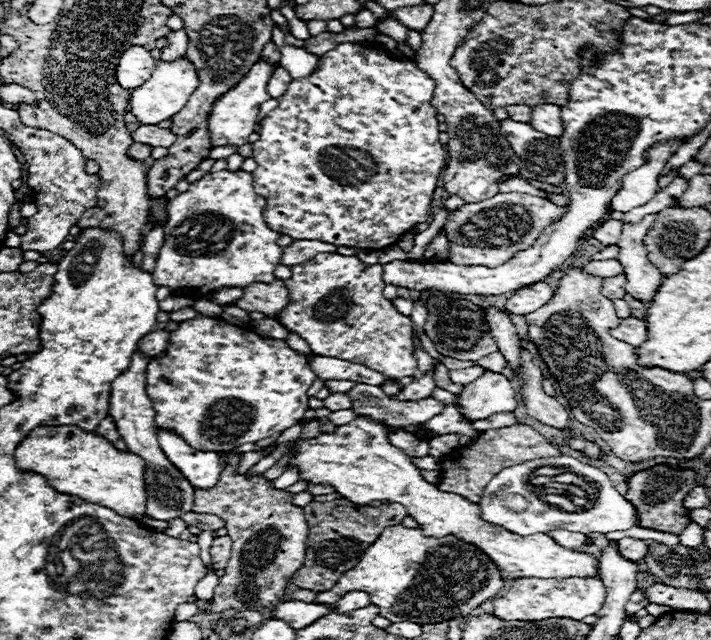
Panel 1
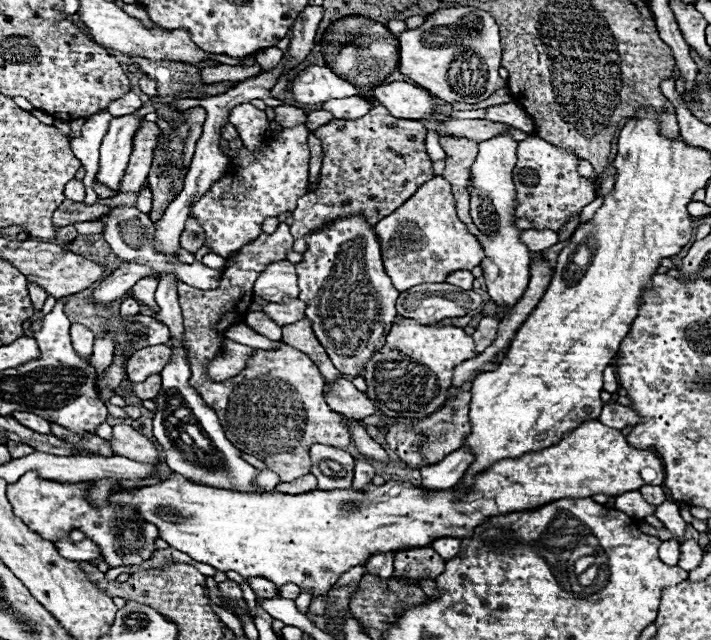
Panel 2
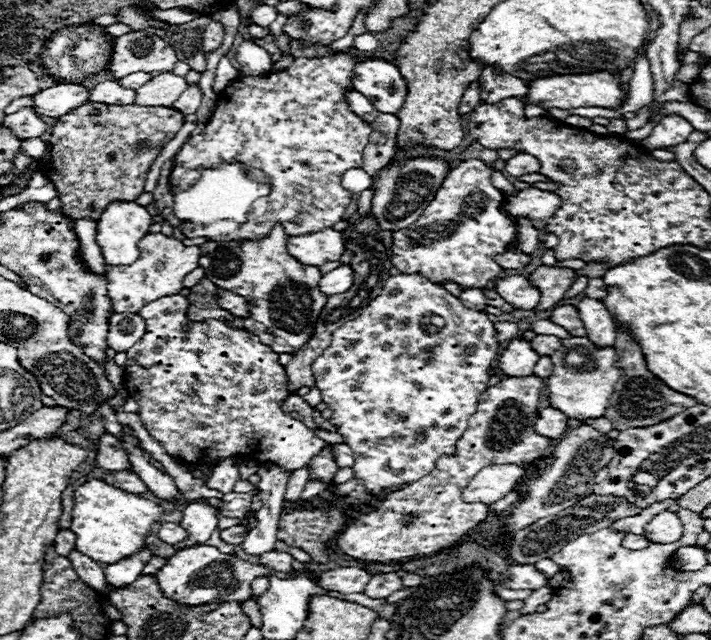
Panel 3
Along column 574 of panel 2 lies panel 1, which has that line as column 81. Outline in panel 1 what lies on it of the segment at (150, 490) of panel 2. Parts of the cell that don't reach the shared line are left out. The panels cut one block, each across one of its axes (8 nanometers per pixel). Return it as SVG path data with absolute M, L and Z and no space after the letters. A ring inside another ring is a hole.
M38 426L16 446L14 458L22 472L42 474L48 486L58 492L86 498L86 502L106 506L132 520L146 514L146 462L132 452L116 450L112 442L96 432L86 432L78 426Z

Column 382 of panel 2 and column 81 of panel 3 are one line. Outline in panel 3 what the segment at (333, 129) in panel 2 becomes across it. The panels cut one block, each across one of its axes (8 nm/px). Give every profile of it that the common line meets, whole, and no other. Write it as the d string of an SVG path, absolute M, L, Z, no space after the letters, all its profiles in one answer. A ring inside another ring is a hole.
M88 102L76 112L58 118L56 126L50 132L46 154L40 158L40 172L54 184L64 214L68 214L70 218L98 220L104 212L104 206L108 206L110 202L132 202L144 192L142 188L152 162L156 160L164 144L176 136L182 124L184 114L168 106L112 106L102 102Z

